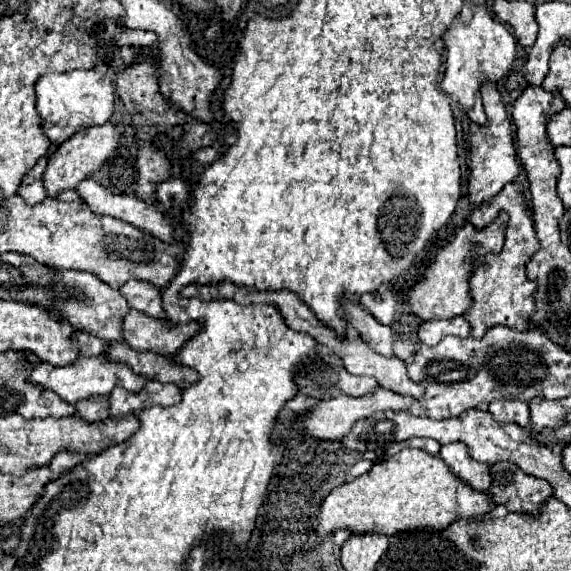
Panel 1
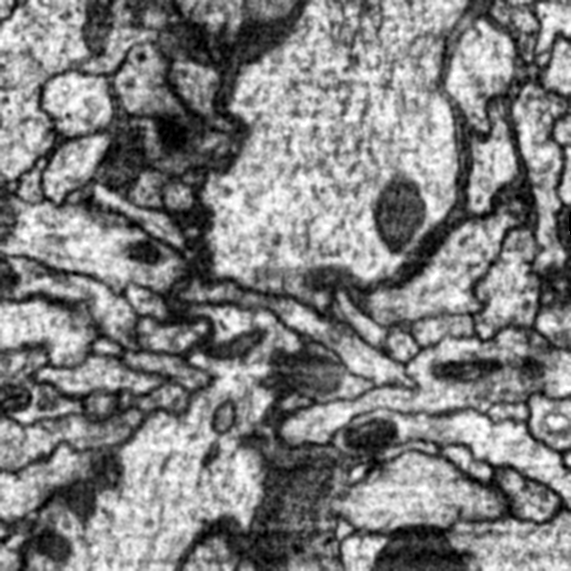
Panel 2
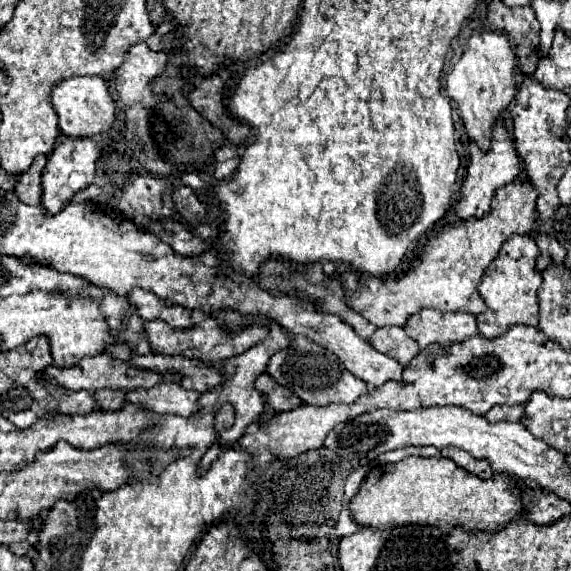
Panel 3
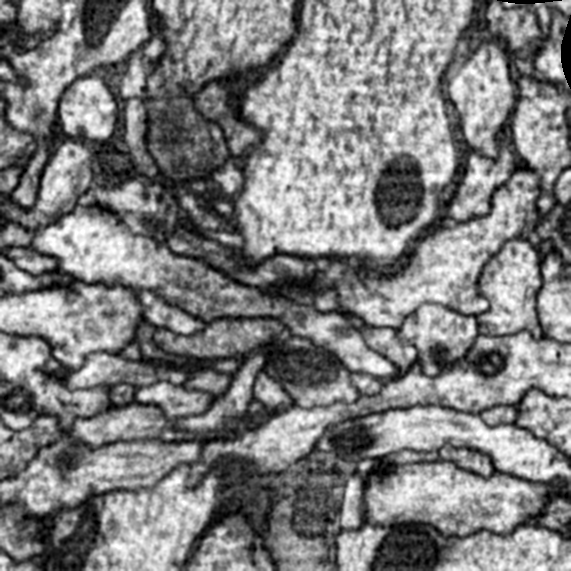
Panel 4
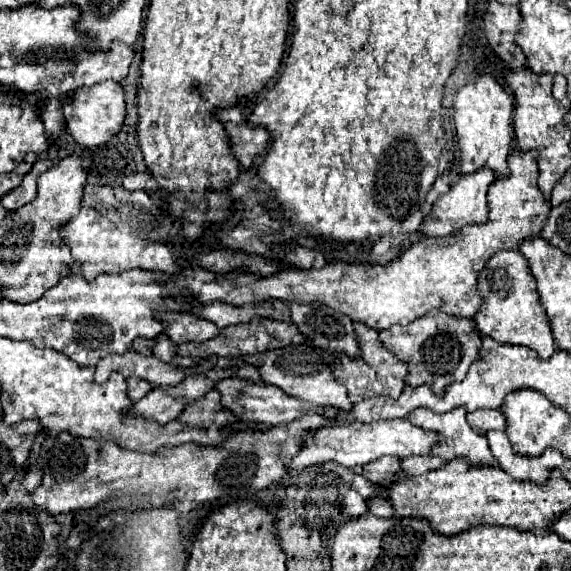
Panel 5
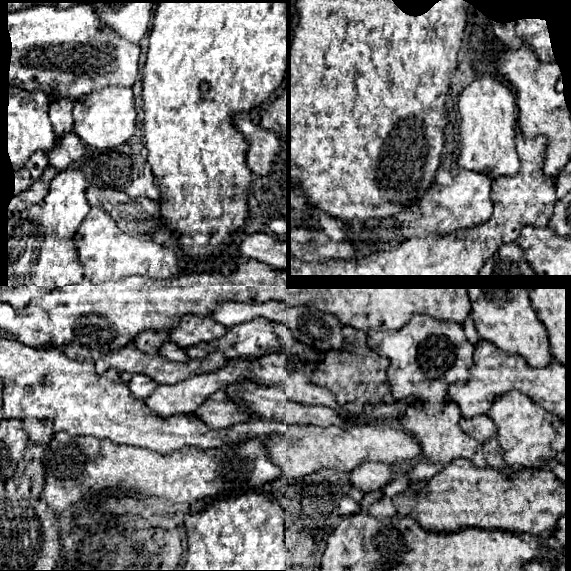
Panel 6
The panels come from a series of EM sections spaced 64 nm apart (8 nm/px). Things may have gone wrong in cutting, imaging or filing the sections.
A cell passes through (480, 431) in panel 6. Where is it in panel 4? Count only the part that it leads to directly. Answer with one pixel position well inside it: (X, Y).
(497, 415)

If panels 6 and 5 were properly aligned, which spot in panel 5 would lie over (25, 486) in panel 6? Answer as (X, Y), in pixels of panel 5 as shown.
(25, 487)

